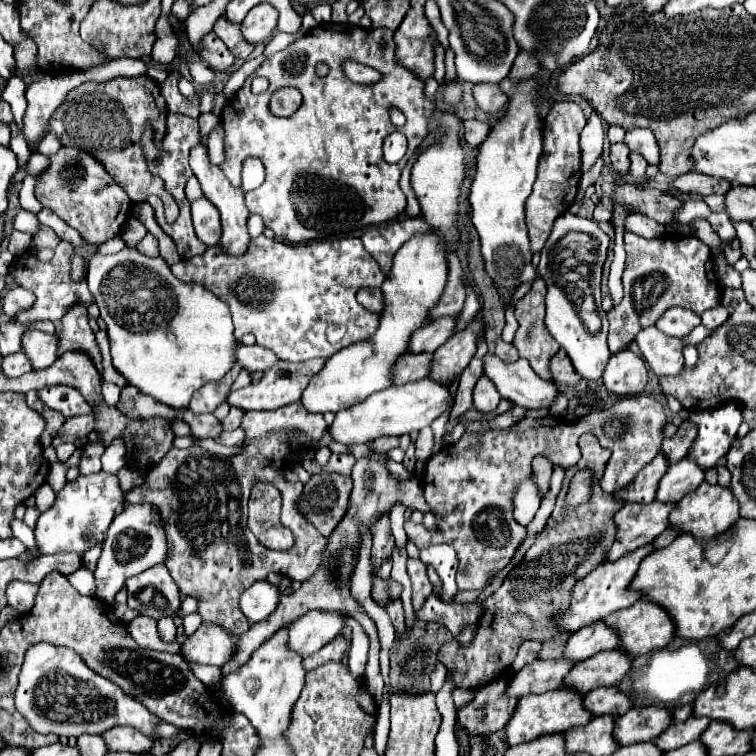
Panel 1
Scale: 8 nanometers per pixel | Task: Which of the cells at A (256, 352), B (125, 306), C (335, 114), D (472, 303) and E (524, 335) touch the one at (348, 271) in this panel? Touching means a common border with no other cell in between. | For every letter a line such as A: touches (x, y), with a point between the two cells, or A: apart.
A: touches (268, 348)
B: touches (210, 292)
C: touches (310, 240)
D: apart
E: apart

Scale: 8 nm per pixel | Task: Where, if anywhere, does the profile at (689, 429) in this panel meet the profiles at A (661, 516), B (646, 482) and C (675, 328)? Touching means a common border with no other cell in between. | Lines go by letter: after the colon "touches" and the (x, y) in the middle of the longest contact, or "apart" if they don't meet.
A: apart
B: touches (666, 456)
C: apart

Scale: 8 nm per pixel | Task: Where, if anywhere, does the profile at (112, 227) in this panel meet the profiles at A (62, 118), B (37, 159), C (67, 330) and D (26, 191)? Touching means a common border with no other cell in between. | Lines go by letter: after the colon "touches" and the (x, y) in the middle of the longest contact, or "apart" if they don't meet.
A: touches (103, 167)
B: touches (45, 170)
C: apart
D: touches (36, 196)

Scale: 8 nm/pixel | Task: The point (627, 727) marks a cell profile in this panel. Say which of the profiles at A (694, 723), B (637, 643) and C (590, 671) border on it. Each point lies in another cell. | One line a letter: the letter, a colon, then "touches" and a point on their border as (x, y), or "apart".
A: touches (664, 730)
B: apart
C: apart

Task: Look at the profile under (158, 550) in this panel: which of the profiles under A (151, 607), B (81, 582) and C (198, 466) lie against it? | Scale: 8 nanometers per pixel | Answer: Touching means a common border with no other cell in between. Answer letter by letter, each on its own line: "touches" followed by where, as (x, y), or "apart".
A: touches (141, 572)
B: touches (94, 582)
C: touches (160, 518)

